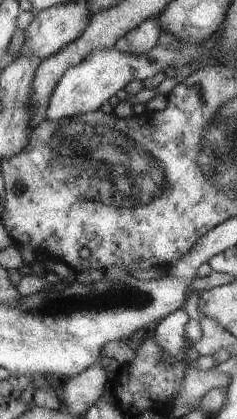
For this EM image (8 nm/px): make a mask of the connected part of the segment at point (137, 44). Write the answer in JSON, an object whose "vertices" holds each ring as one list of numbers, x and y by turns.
{"vertices":[[156,17,143,20,137,27,122,35,114,45,120,52,128,52,133,55,146,54,159,41,159,33,162,31]]}

